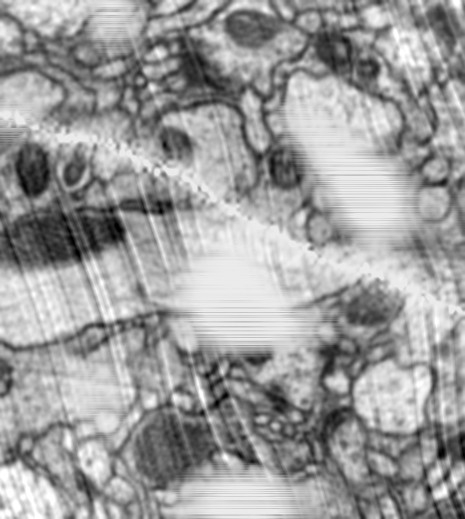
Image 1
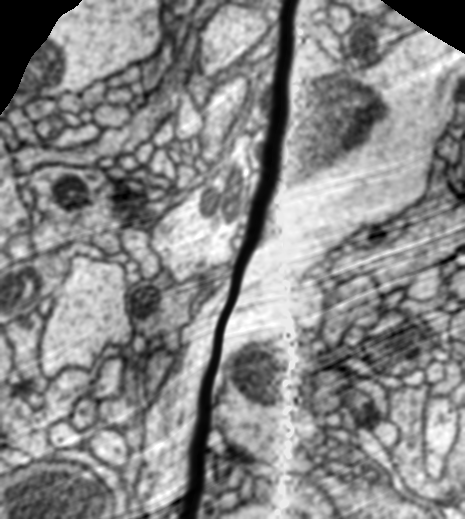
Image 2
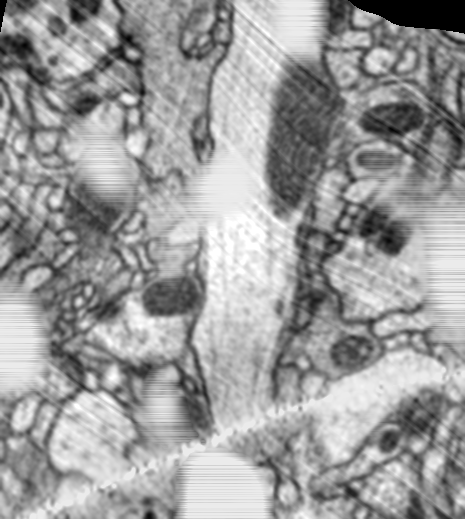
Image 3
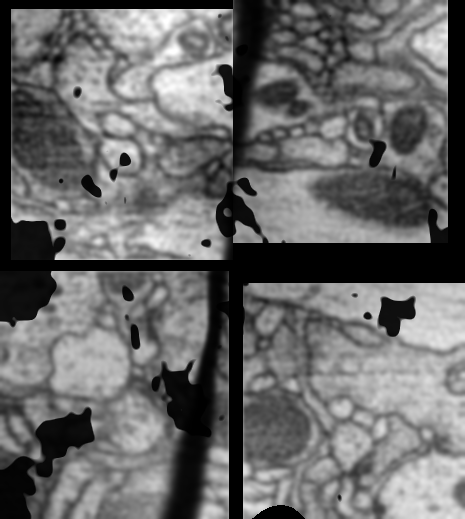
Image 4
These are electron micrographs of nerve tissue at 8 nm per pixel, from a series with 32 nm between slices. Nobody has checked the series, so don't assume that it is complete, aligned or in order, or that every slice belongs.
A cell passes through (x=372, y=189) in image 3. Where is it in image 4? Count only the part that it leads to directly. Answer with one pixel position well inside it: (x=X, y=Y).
(x=332, y=129)

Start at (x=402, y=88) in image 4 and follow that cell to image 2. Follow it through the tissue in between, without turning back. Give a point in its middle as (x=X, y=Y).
(x=224, y=104)

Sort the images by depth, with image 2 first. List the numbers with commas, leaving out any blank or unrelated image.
2, 3, 1, 4

